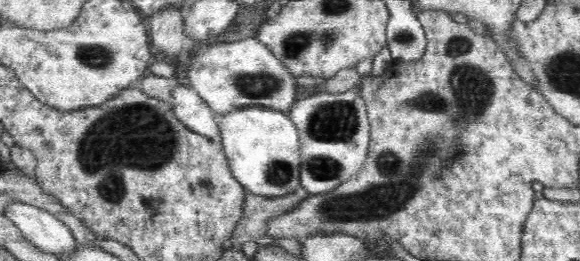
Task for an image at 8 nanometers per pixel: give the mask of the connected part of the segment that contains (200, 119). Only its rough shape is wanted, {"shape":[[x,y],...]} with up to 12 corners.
{"shape":[[192,87],[170,102],[191,132],[218,140],[216,114]]}

